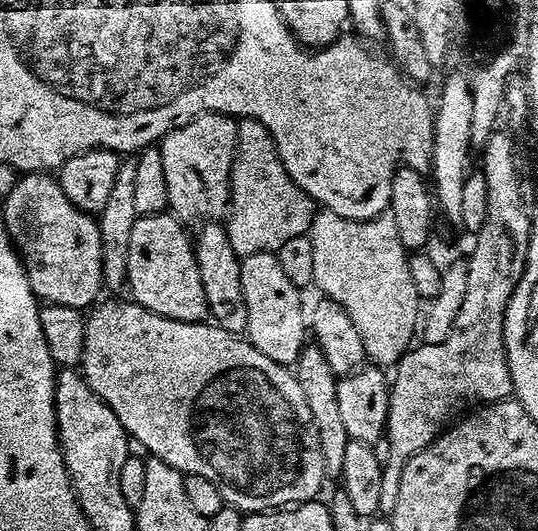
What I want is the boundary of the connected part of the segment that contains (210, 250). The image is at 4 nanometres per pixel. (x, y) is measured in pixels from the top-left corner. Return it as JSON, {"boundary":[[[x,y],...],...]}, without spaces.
{"boundary":[[[206,221],[195,236],[194,252],[199,278],[202,279],[203,292],[207,297],[212,321],[229,333],[244,333],[247,322],[246,299],[243,298],[241,258],[231,246],[226,227],[220,221]]]}

